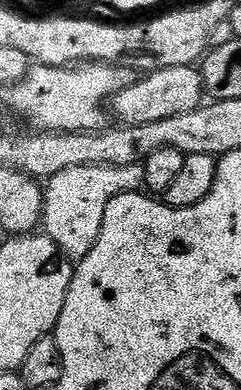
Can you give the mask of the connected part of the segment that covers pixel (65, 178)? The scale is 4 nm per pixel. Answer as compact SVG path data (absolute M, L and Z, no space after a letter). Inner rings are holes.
M77 165L61 169L46 180L43 193L42 230L68 257L88 255L99 239L105 221L105 209L113 197L126 191L139 191L144 186L142 166L103 167L102 165Z

